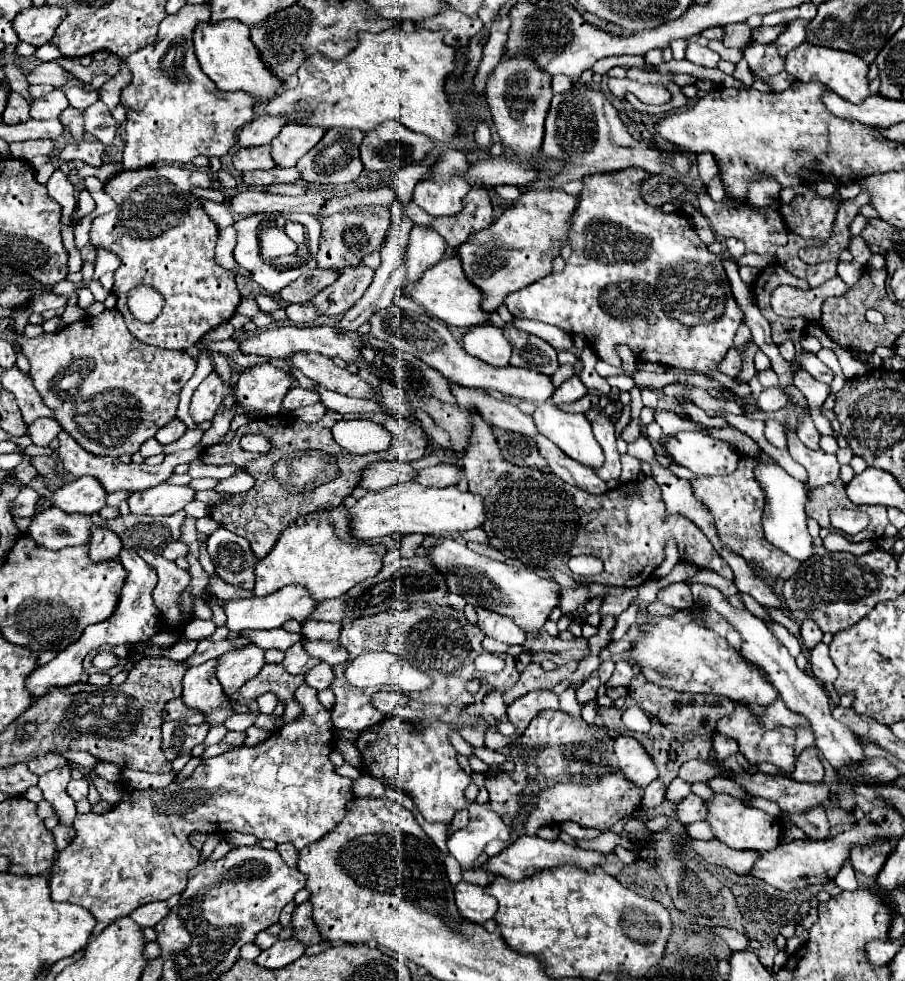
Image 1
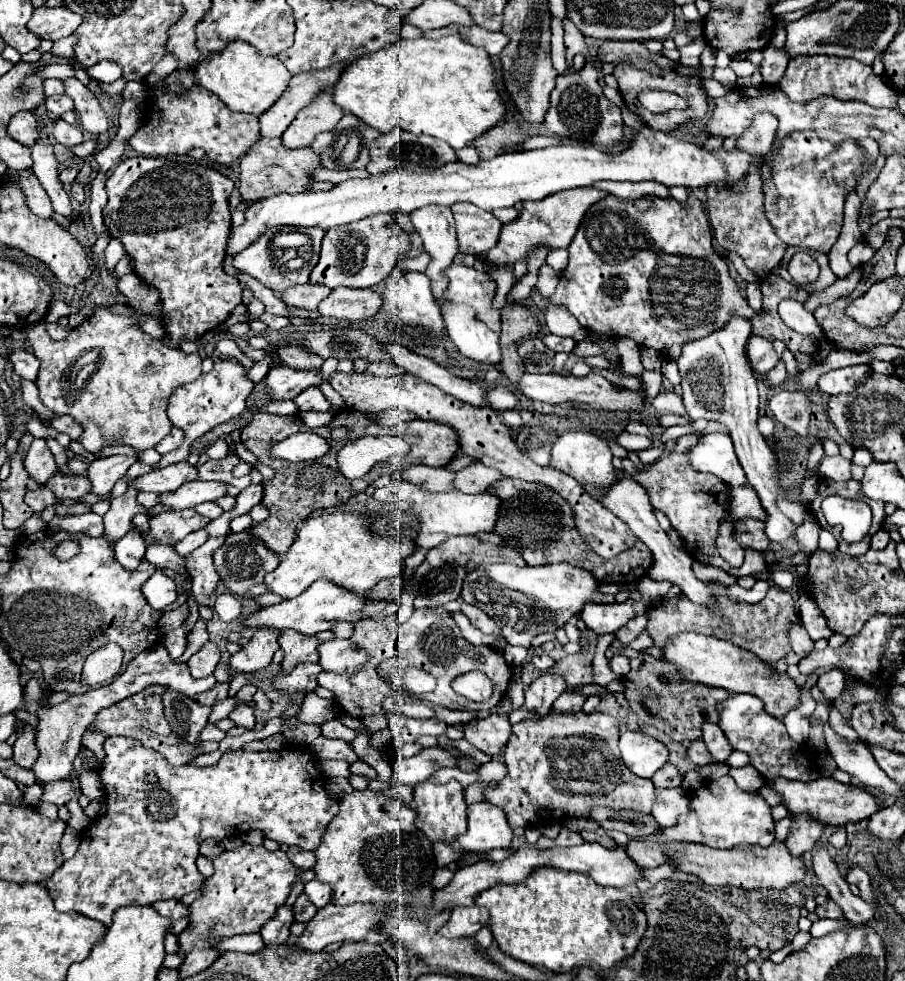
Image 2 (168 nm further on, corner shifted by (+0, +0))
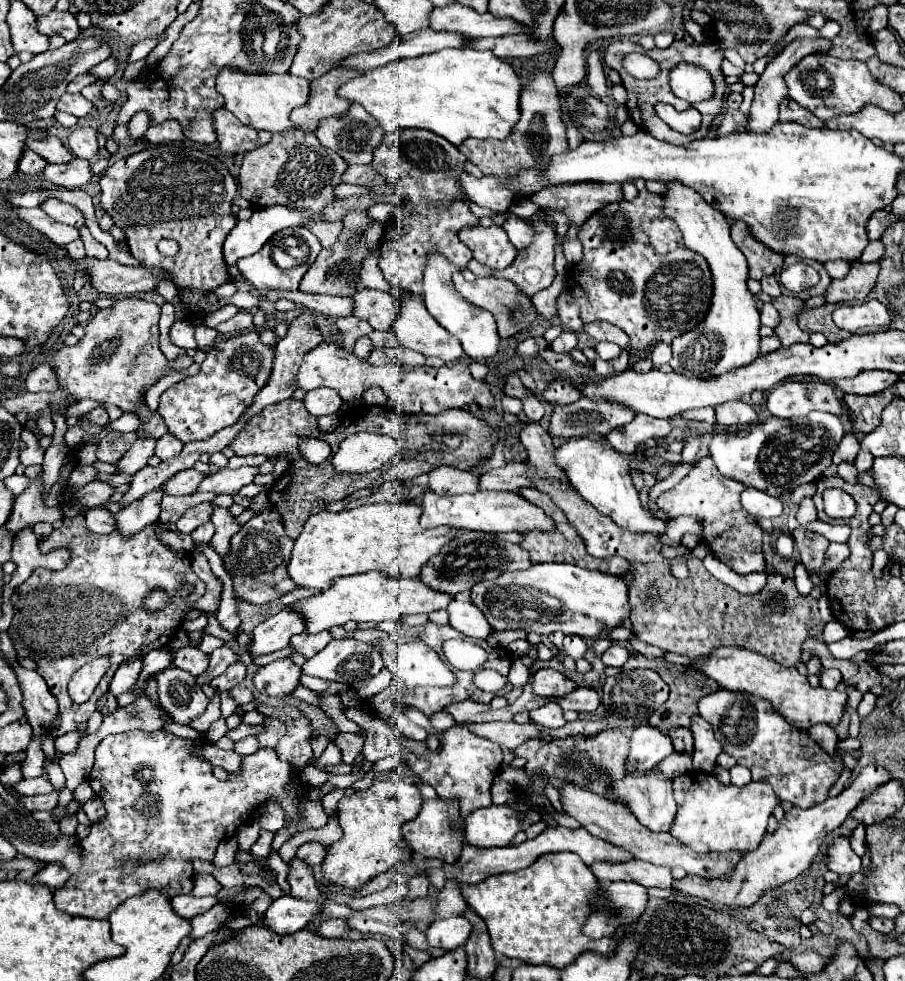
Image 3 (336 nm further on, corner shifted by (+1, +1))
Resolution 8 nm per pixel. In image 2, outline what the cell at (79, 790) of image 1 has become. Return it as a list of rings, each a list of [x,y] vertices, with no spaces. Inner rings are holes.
[[[61,780],[51,786],[45,786],[45,794],[41,796],[41,802],[53,802],[53,804],[61,806],[73,798],[79,798],[79,796],[81,796],[81,790],[75,788],[71,780]]]

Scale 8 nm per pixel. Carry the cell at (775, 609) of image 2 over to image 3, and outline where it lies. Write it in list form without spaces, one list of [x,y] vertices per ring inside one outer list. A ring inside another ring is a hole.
[[[524,461],[526,463],[526,467],[528,467],[528,473],[534,477],[534,483],[536,483],[536,489],[538,491],[542,491],[542,493],[546,493],[546,495],[550,495],[552,499],[554,499],[554,503],[566,513],[566,517],[568,517],[568,521],[572,523],[572,527],[576,527],[576,531],[580,533],[580,537],[584,539],[584,543],[586,543],[586,549],[588,549],[588,553],[592,555],[592,557],[612,557],[612,555],[618,555],[618,557],[624,557],[628,563],[630,563],[630,571],[634,571],[634,575],[632,575],[632,581],[630,581],[630,603],[632,603],[632,615],[630,615],[630,621],[632,621],[632,627],[634,627],[634,635],[640,639],[640,641],[644,641],[644,643],[650,643],[650,645],[656,645],[656,647],[660,647],[660,649],[664,649],[664,651],[670,651],[670,653],[678,653],[678,655],[686,655],[686,657],[690,657],[690,659],[698,659],[698,657],[708,657],[710,653],[712,653],[712,649],[716,649],[716,647],[728,647],[728,645],[736,645],[736,647],[744,647],[744,649],[750,649],[750,651],[756,651],[756,653],[760,653],[760,655],[764,655],[764,657],[768,657],[768,659],[772,659],[772,661],[776,661],[776,663],[780,663],[780,665],[786,665],[788,661],[800,661],[800,653],[802,653],[802,643],[810,637],[810,619],[812,619],[812,609],[810,609],[810,603],[808,603],[808,599],[806,597],[802,597],[800,593],[798,593],[798,589],[796,589],[796,585],[794,585],[794,579],[790,579],[790,577],[786,577],[786,575],[782,575],[782,573],[768,573],[768,581],[766,581],[766,587],[762,589],[762,593],[756,593],[756,595],[740,595],[738,591],[734,591],[732,587],[728,587],[728,585],[724,585],[722,581],[718,581],[718,579],[714,579],[706,569],[704,569],[704,565],[702,565],[702,561],[700,559],[694,559],[694,557],[684,557],[682,561],[688,565],[688,577],[682,581],[682,579],[676,579],[672,573],[670,573],[670,569],[672,569],[672,565],[674,565],[674,559],[664,559],[662,555],[660,555],[660,549],[662,549],[662,543],[660,543],[660,539],[658,537],[654,537],[654,535],[634,535],[634,533],[628,533],[628,531],[624,531],[624,529],[620,529],[620,527],[616,527],[608,517],[602,517],[596,509],[592,509],[592,505],[588,505],[574,489],[570,489],[570,487],[566,487],[566,485],[562,485],[562,483],[558,483],[558,481],[550,481],[550,479],[542,479],[542,477],[538,477],[536,475],[536,469],[532,469],[530,465],[528,465],[528,461]]]

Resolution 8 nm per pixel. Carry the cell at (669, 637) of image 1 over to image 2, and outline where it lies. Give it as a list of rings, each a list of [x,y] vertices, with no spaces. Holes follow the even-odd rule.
[[[681,632],[673,636],[663,650],[663,660],[673,662],[677,666],[679,678],[687,678],[689,682],[701,682],[705,686],[725,688],[731,694],[753,694],[763,700],[767,712],[775,718],[785,716],[789,710],[799,706],[799,688],[787,674],[771,674],[761,658],[753,652],[737,648],[731,642],[717,640],[713,636],[703,636],[697,632]]]

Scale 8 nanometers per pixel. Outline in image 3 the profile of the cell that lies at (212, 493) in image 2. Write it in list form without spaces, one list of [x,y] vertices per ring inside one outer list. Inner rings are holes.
[[[240,467],[240,469],[220,469],[212,475],[208,475],[198,491],[214,491],[218,495],[232,495],[238,493],[244,485],[252,483],[258,475],[258,467]]]

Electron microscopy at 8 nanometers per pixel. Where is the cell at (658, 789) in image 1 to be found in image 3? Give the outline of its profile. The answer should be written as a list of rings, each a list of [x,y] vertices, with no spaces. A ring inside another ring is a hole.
[[[672,753],[660,763],[660,773],[664,773],[668,779],[680,773],[692,773],[692,755],[690,753]]]

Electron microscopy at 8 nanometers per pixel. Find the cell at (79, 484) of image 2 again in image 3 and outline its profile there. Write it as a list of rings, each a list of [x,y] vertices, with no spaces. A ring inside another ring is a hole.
[[[92,481],[92,483],[88,483],[88,485],[84,485],[84,487],[80,487],[76,493],[74,493],[74,499],[78,501],[78,503],[82,503],[84,507],[98,507],[98,505],[102,505],[102,503],[106,503],[112,495],[114,495],[114,487],[110,485],[110,483],[106,483],[106,481]]]

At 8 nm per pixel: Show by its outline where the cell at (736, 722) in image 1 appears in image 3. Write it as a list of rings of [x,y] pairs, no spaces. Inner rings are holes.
[[[718,689],[716,693],[702,697],[698,709],[700,709],[698,715],[712,725],[716,739],[722,743],[722,751],[732,755],[738,765],[744,765],[752,771],[752,781],[770,783],[782,801],[790,801],[800,809],[808,809],[824,801],[828,797],[828,789],[838,781],[840,771],[844,769],[844,763],[838,755],[826,755],[806,731],[790,725],[784,717],[780,717],[780,713],[776,713],[776,709],[772,709],[770,701],[764,701],[756,695]]]

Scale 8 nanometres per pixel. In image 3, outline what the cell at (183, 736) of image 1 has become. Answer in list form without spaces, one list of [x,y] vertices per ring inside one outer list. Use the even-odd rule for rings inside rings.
[[[168,667],[158,671],[154,679],[158,683],[158,699],[176,723],[188,725],[192,719],[204,713],[208,697],[196,685],[194,675],[178,667]]]

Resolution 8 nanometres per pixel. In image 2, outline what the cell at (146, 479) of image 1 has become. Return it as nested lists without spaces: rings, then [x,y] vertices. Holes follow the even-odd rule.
[[[175,462],[161,470],[151,470],[149,474],[143,474],[129,482],[129,486],[145,492],[173,492],[181,484],[191,482],[197,478],[197,470],[187,462]]]

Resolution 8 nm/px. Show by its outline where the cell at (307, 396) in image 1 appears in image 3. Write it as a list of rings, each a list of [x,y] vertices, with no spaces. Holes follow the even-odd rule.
[[[320,387],[320,389],[312,389],[306,393],[304,397],[304,405],[306,409],[320,417],[320,415],[330,415],[330,413],[336,413],[342,405],[342,397],[334,391],[334,389],[328,389],[328,387]]]

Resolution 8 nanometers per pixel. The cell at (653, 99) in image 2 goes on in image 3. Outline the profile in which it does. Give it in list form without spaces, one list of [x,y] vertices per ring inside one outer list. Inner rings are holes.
[[[658,103],[656,107],[656,113],[658,117],[674,131],[680,131],[680,133],[694,133],[696,129],[700,129],[700,123],[702,123],[702,115],[690,107],[686,111],[676,111],[672,105],[666,105],[666,103]]]

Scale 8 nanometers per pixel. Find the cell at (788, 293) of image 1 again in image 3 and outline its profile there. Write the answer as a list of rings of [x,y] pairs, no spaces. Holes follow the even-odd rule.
[[[854,261],[850,265],[850,273],[844,279],[836,279],[830,283],[826,291],[826,301],[828,303],[864,301],[876,283],[878,271],[880,271],[878,263]]]

